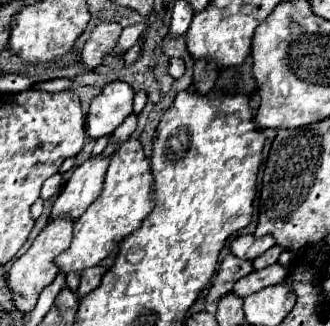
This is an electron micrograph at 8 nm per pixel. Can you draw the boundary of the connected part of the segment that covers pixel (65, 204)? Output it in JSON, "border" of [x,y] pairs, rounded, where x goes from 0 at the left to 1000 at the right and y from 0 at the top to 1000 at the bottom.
{"border":[[[309,475],[273,482],[261,500],[248,500],[242,512],[218,525],[212,555],[200,561],[200,574],[164,617],[152,678],[182,672],[182,666],[206,666],[230,678],[242,653],[267,641],[267,629],[297,604],[309,580],[327,494],[333,482],[309,482]]]}

